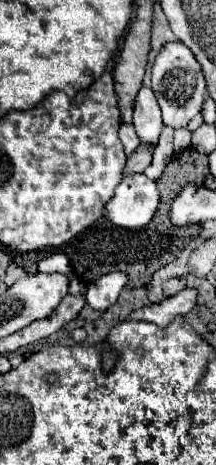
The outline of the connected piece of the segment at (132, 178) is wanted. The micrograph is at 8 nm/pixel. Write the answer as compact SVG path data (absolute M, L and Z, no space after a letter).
M133 173L123 179L115 195L105 207L105 215L119 227L135 229L151 221L159 205L159 189L155 181L143 173Z

